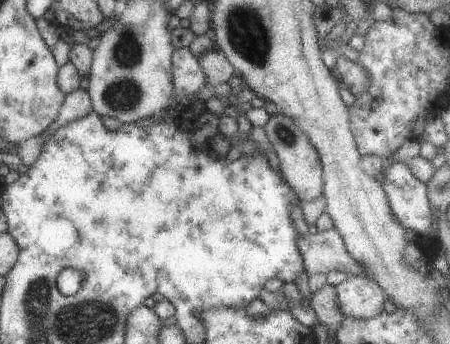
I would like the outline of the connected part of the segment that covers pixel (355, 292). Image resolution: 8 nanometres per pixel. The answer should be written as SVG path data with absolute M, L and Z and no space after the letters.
M364 275L352 276L335 286L338 309L344 318L367 320L384 311L384 290Z

